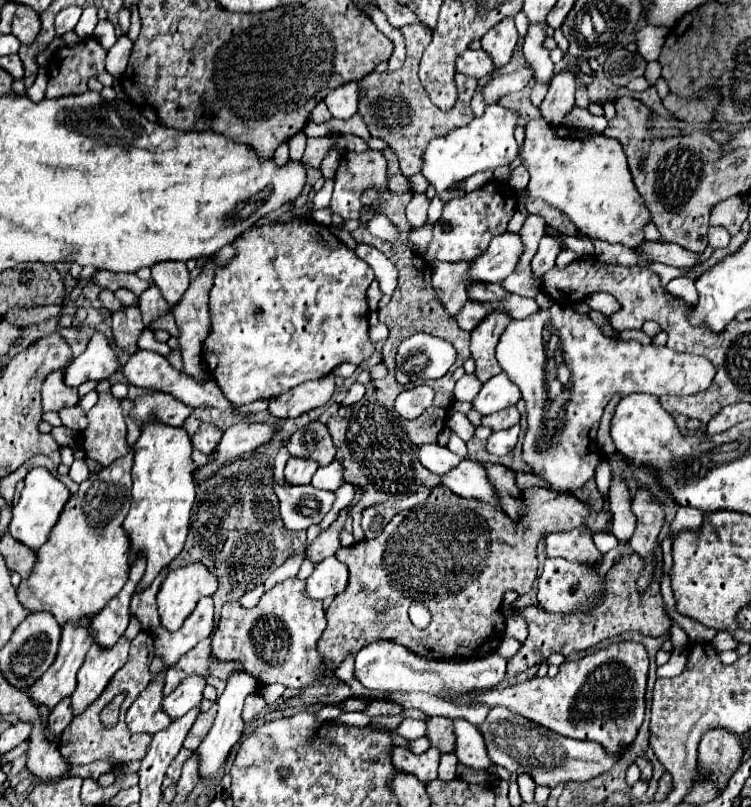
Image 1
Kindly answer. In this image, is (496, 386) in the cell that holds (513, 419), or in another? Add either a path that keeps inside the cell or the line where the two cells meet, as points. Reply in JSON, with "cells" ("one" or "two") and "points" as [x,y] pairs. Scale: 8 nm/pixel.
{"cells":"two","points":[[483,417],[486,417],[487,415],[493,415],[493,413],[498,413],[499,411],[503,411],[503,409],[507,409],[507,407],[515,406]]}

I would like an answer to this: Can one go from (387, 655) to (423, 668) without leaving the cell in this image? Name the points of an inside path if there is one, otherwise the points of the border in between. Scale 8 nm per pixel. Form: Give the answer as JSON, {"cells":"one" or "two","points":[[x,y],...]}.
{"cells":"one","points":[[395,657]]}

